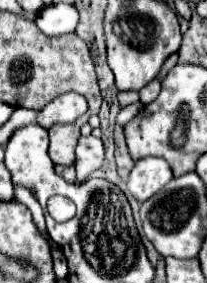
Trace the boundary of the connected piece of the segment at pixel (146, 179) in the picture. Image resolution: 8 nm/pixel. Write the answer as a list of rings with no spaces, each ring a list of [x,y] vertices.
[[[144,157],[136,161],[128,177],[128,191],[142,203],[158,193],[172,179],[172,169],[164,159]]]

